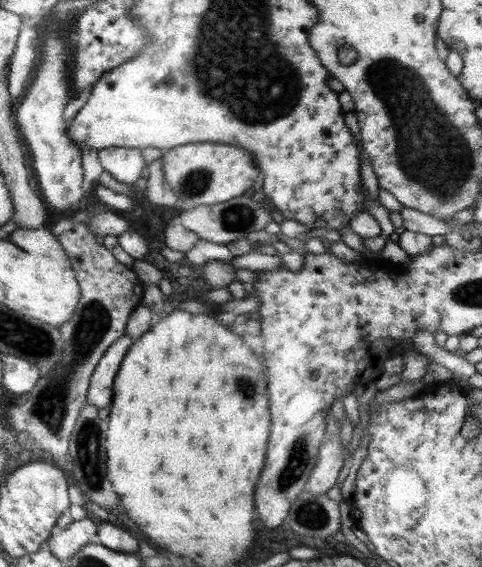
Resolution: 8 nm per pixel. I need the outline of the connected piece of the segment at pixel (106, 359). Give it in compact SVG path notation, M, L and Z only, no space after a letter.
M126 333L118 337L102 355L92 373L90 384L87 390L87 400L96 408L111 407L111 400L114 394L114 379L119 371L120 363L133 343Z

